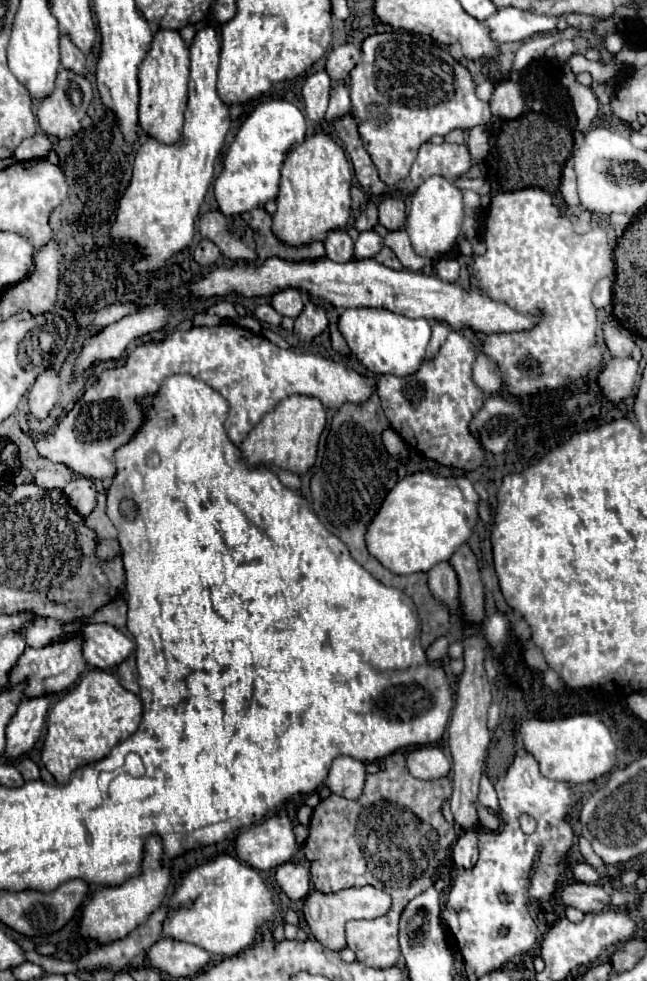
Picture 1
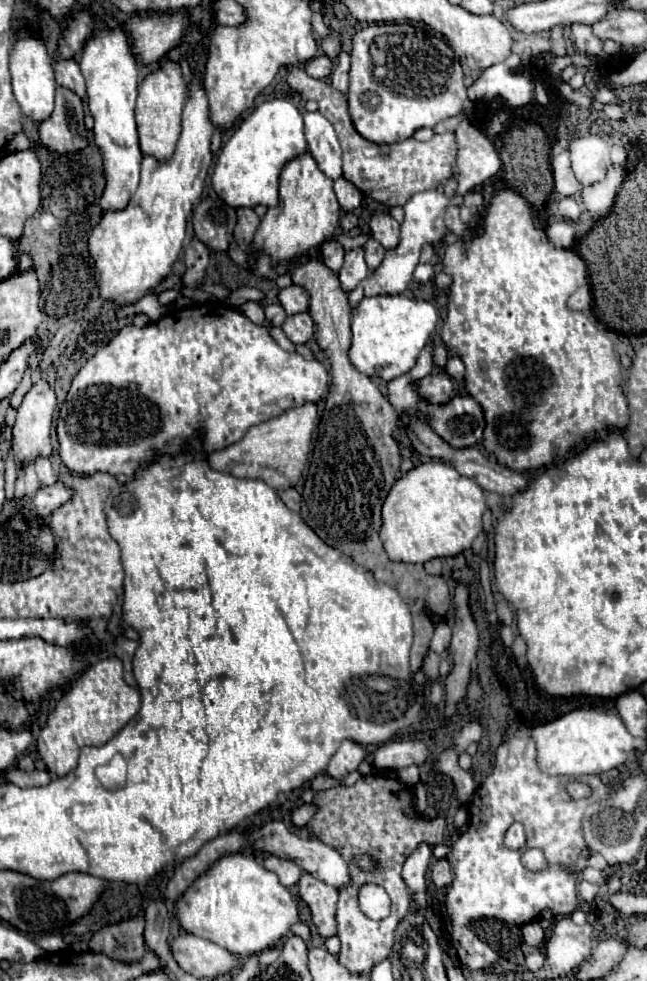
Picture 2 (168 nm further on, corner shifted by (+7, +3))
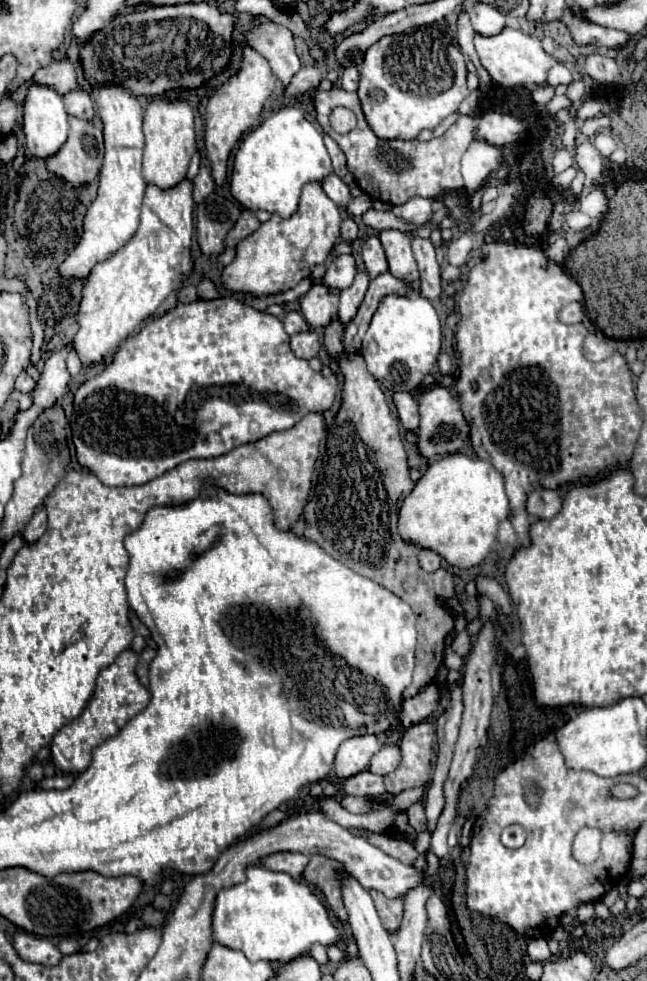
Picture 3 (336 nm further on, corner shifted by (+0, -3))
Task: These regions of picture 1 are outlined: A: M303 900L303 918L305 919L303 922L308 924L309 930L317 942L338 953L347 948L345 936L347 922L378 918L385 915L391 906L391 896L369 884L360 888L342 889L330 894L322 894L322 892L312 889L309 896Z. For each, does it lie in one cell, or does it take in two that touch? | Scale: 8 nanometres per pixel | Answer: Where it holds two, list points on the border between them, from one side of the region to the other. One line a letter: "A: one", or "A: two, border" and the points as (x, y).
A: one

